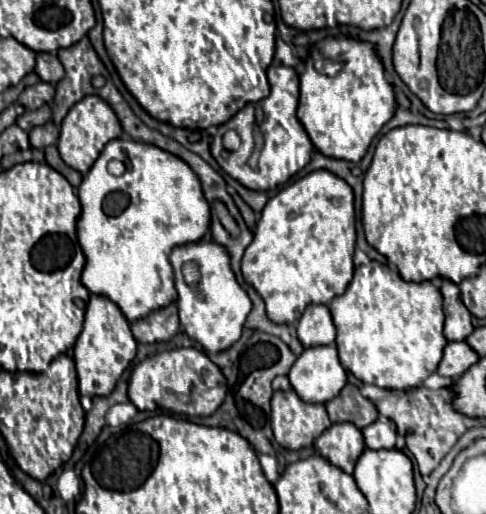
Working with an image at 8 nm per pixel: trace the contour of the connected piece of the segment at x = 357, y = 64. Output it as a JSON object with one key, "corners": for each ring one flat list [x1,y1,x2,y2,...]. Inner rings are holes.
{"corners":[[339,35,331,37,329,49,331,53,341,53,347,65,339,77,329,79,325,75,317,75,311,59,305,59,305,71,299,75,301,103,297,117,317,151,327,157,359,163,367,153,371,139,393,117,395,93,385,79,383,61,373,43,349,35]]}

